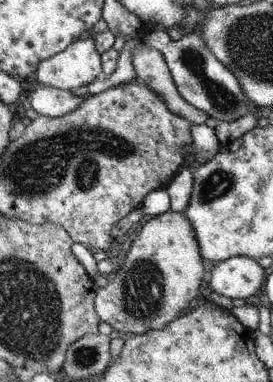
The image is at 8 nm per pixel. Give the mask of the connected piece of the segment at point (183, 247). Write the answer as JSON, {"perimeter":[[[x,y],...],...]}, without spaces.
{"perimeter":[[[174,210],[152,217],[142,230],[137,232],[129,251],[123,254],[121,267],[116,268],[108,280],[108,284],[97,289],[95,309],[102,322],[107,322],[114,331],[120,334],[144,334],[148,330],[164,328],[170,320],[184,315],[184,310],[192,300],[198,296],[198,290],[204,280],[204,264],[202,254],[198,254],[199,241],[196,240],[196,230],[188,222],[188,218],[182,212]]]}

